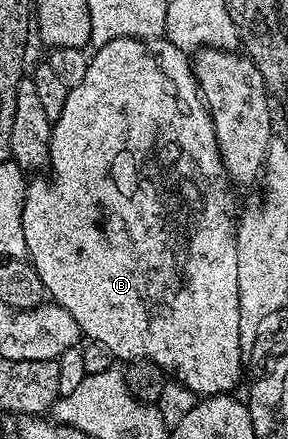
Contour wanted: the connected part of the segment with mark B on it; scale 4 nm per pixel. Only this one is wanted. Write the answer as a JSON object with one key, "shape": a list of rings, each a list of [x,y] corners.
{"shape":[[[165,37],[151,38],[143,40],[140,38],[117,38],[108,44],[97,47],[89,55],[87,71],[84,80],[75,87],[70,88],[68,100],[64,100],[64,112],[53,119],[50,132],[50,164],[48,175],[50,174],[50,190],[42,190],[38,182],[31,181],[26,188],[26,199],[23,204],[23,230],[24,241],[27,245],[28,261],[31,266],[36,268],[40,280],[44,284],[47,295],[57,306],[62,306],[80,324],[83,335],[91,342],[98,342],[105,350],[109,350],[115,359],[129,360],[131,358],[147,358],[152,360],[162,369],[173,381],[182,382],[192,391],[195,396],[209,396],[211,394],[229,394],[235,388],[234,385],[242,378],[242,366],[244,370],[244,351],[240,344],[240,288],[238,287],[238,265],[236,256],[238,255],[238,227],[236,225],[236,210],[234,214],[234,194],[229,174],[226,173],[226,165],[222,163],[222,157],[218,151],[218,141],[214,125],[210,119],[209,112],[206,111],[206,105],[202,102],[202,93],[198,91],[198,82],[194,79],[194,68],[187,51],[176,48]]]}

